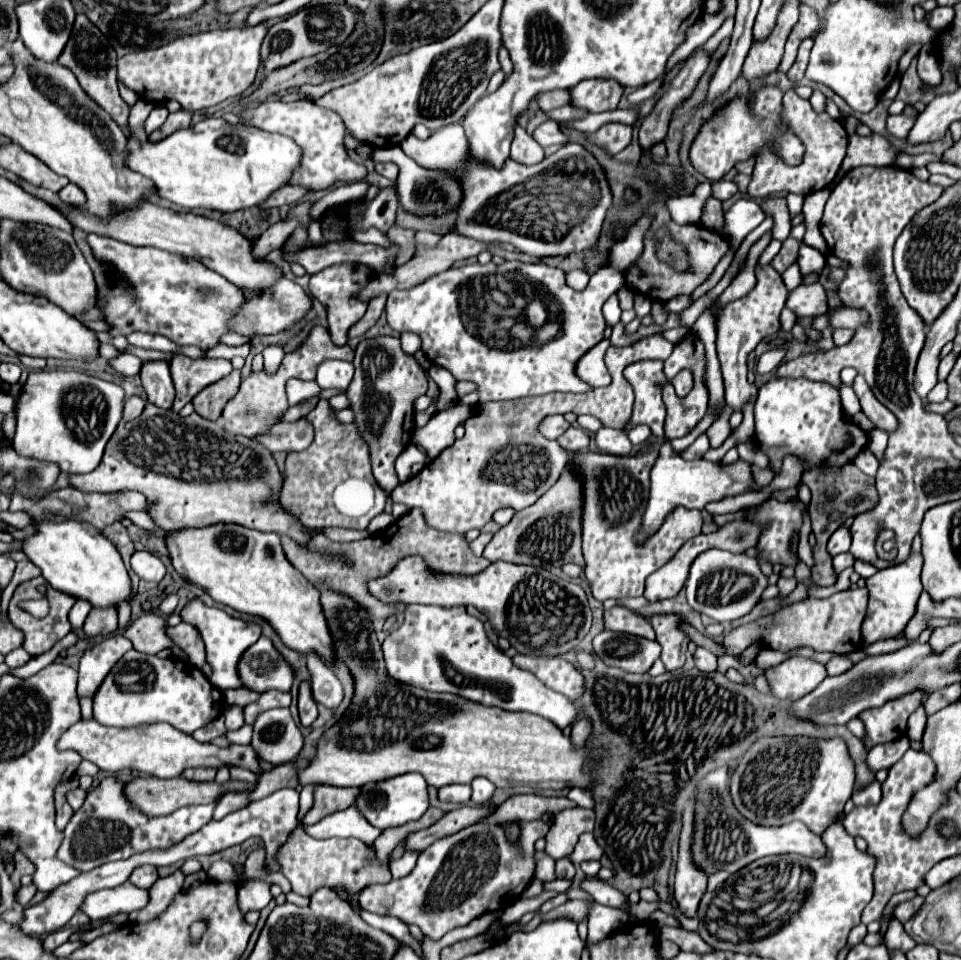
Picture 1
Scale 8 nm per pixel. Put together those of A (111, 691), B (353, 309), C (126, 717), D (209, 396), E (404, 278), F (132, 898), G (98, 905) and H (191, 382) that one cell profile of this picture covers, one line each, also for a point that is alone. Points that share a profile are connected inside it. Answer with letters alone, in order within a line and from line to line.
A C
B
D
E
F G
H

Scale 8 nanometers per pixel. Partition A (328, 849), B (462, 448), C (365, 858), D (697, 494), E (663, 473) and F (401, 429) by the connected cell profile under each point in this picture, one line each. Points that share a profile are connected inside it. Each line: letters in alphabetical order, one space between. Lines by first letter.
A C
B
D E
F

